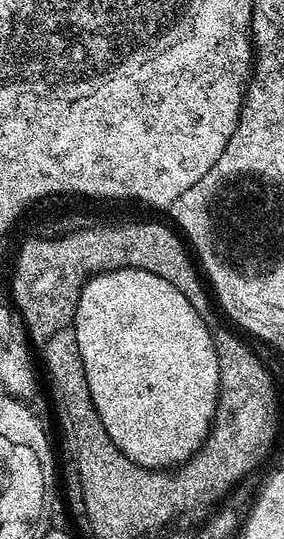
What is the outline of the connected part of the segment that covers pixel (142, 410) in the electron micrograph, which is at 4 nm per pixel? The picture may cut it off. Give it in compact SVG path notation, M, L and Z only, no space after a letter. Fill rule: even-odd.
M121 268L118 271L107 271L94 275L82 286L80 295L76 298L76 308L71 316L71 327L77 340L77 351L81 355L82 364L86 371L87 385L90 387L90 395L93 398L98 417L102 427L109 435L122 456L130 464L138 467L152 467L154 469L173 469L178 465L189 462L204 442L209 437L213 412L217 410L217 392L221 390L219 385L219 361L214 336L209 336L210 324L202 319L201 314L187 301L187 297L175 285L171 285L163 277L159 277L150 271L139 268Z

